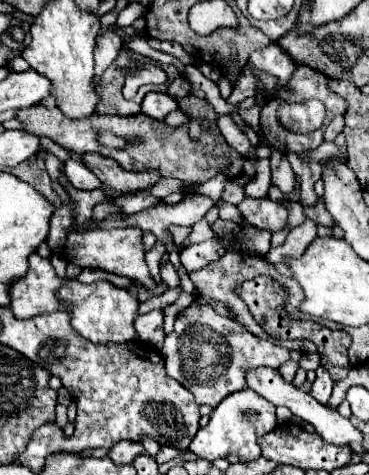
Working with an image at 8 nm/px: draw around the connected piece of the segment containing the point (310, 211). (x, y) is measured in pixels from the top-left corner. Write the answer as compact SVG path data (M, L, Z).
M320 201L316 207L308 207L304 213L306 213L310 219L314 219L318 225L334 227L334 225L332 225L332 215L328 215L328 209L324 207L324 201Z

